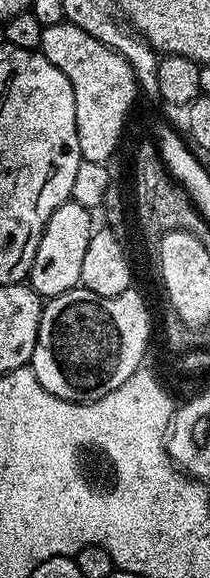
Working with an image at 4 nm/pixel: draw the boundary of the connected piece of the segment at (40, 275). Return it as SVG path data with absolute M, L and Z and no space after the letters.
M72 200L60 204L60 208L56 208L56 212L48 216L48 224L44 224L44 232L36 248L36 256L32 256L32 268L28 275L29 286L44 300L60 296L79 285L84 252L87 251L92 233L90 218L91 211Z

